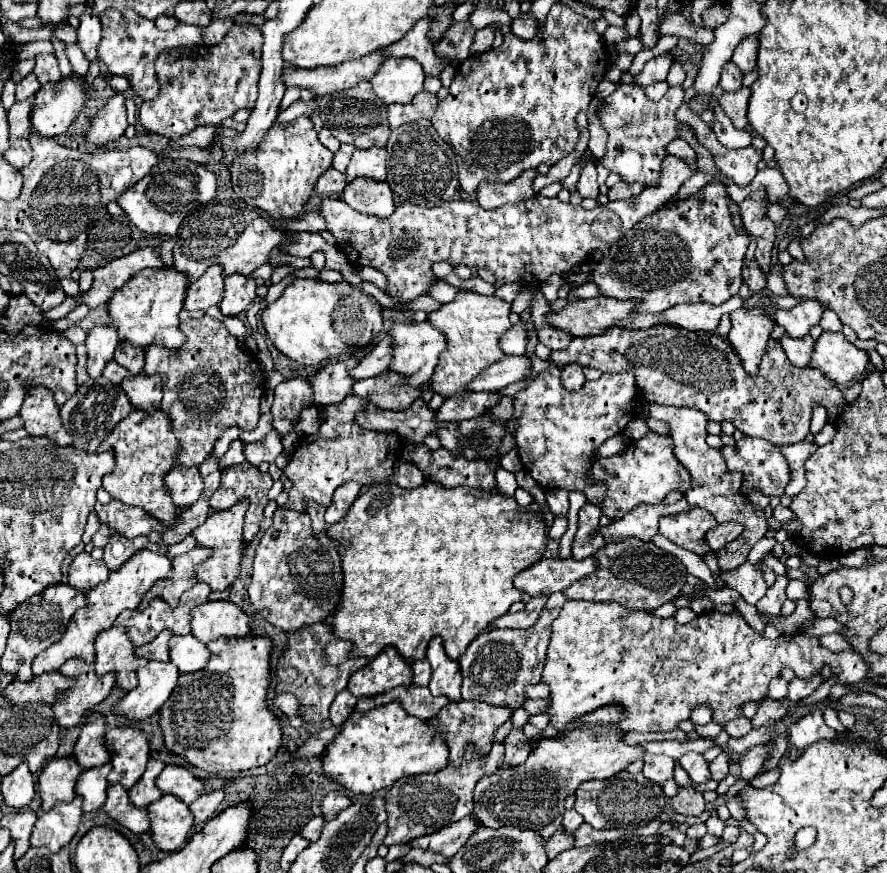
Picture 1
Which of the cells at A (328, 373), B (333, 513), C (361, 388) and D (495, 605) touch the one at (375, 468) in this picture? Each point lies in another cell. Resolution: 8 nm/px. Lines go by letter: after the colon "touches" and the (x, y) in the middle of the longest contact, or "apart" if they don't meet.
A: touches (337, 403)
B: touches (341, 485)
C: touches (357, 396)
D: touches (376, 483)

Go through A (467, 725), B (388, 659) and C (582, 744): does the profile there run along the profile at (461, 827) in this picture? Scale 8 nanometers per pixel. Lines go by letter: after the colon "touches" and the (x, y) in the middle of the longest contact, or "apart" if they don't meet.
A: apart
B: apart
C: touches (474, 821)

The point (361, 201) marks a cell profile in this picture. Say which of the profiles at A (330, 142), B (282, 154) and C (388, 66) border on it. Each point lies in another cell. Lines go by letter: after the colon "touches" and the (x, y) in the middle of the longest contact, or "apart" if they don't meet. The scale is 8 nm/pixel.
A: apart
B: apart
C: apart

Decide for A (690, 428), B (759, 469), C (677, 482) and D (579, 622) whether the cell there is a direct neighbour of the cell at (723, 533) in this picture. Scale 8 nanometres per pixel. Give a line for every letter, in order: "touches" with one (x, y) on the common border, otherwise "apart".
A: touches (736, 537)
B: apart
C: apart
D: apart

